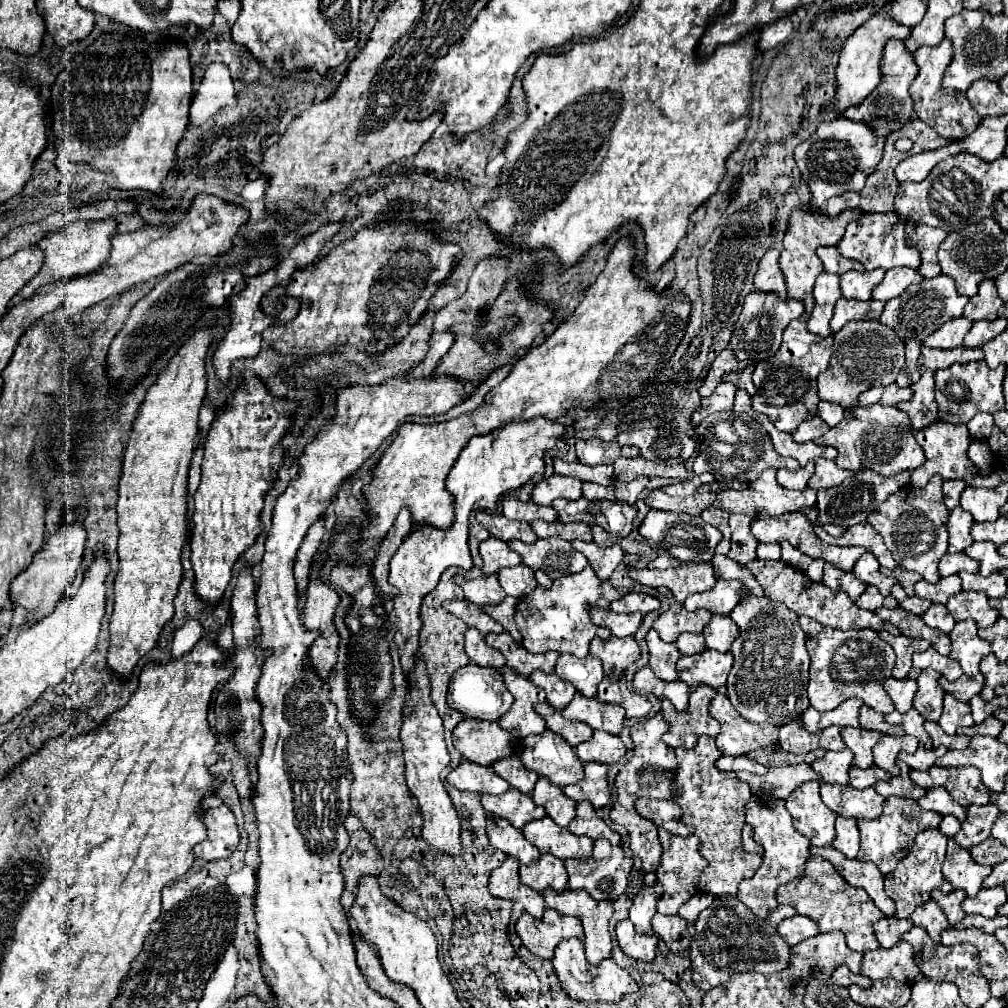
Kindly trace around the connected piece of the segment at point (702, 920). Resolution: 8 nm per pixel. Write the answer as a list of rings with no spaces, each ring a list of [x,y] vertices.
[[[716,896],[714,902],[700,912],[696,932],[690,944],[692,982],[704,992],[724,984],[736,972],[780,972],[788,966],[790,946],[780,938],[776,926],[780,920],[794,916],[792,906],[778,906],[766,918],[756,916],[736,896]]]

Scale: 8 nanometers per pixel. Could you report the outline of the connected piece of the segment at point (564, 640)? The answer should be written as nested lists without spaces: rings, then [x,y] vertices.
[[[590,566],[584,568],[580,574],[562,576],[558,580],[554,580],[550,590],[536,586],[536,590],[532,594],[524,596],[518,602],[516,614],[514,614],[516,626],[522,634],[522,646],[534,654],[554,650],[558,654],[568,652],[578,658],[586,658],[588,644],[596,634],[602,640],[610,638],[608,628],[600,628],[596,624],[592,624],[588,610],[590,610],[590,606],[608,608],[608,604],[616,598],[620,598],[620,594],[614,590],[614,586],[610,586],[608,580],[598,580],[598,576],[592,572]]]

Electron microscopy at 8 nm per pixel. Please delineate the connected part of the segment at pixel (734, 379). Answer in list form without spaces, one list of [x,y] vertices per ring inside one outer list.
[[[755,365],[748,366],[744,369],[741,374],[726,374],[722,377],[722,382],[732,382],[738,388],[744,388],[750,396],[754,396],[758,390],[754,388],[754,383],[752,381],[752,374]]]

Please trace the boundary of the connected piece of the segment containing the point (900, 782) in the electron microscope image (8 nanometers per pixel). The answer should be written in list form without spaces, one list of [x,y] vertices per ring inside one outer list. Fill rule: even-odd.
[[[898,760],[898,768],[900,768],[900,776],[892,776],[888,780],[882,780],[880,784],[874,784],[874,790],[884,798],[888,798],[892,794],[904,796],[904,798],[914,798],[914,800],[922,798],[926,794],[926,790],[916,786],[916,784],[912,784],[912,780],[908,778],[910,768],[902,760]]]

